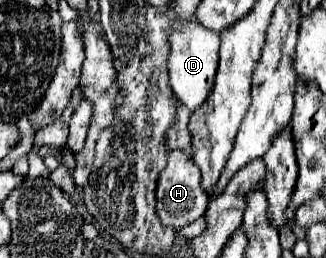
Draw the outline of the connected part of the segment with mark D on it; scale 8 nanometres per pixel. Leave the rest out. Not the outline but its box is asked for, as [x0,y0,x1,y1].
[168,19,220,111]

